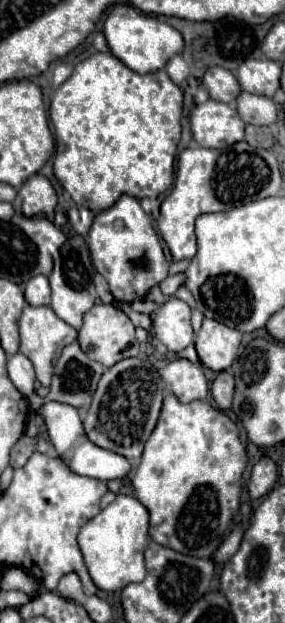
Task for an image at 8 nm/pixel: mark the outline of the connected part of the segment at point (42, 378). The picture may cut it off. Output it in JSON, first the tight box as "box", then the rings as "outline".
{"box":[18,304,78,388],"outline":[[[30,304],[24,308],[18,326],[20,326],[20,352],[32,360],[34,370],[36,370],[36,380],[44,388],[48,388],[50,386],[50,378],[54,374],[54,362],[52,362],[54,356],[64,346],[68,346],[70,342],[76,340],[78,330],[72,328],[70,324],[66,324],[64,320],[60,320],[50,306],[30,306]]]}

